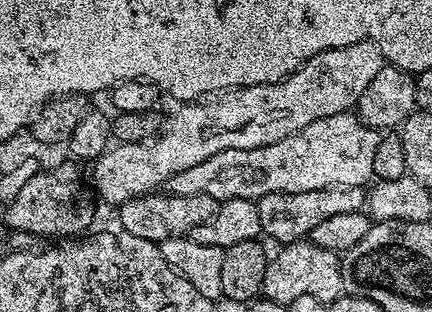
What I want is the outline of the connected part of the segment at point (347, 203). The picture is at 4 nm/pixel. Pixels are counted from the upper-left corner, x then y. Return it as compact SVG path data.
M328 186L327 188L315 188L315 192L275 192L256 199L259 208L259 220L261 221L261 233L267 239L274 238L277 244L297 242L308 239L313 229L331 216L360 211L367 202L367 190L365 186Z

